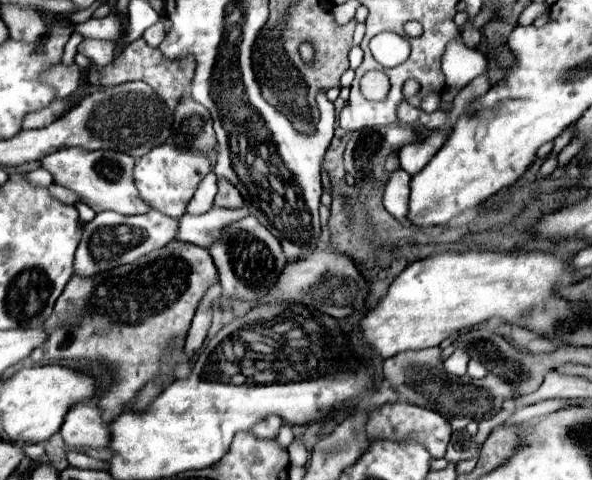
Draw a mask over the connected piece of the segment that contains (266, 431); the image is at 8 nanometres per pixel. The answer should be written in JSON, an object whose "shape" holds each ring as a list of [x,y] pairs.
{"shape":[[[267,417],[263,421],[259,421],[255,427],[253,427],[253,435],[257,435],[259,439],[273,439],[277,437],[279,433],[279,427],[283,425],[283,421],[279,417]]]}

